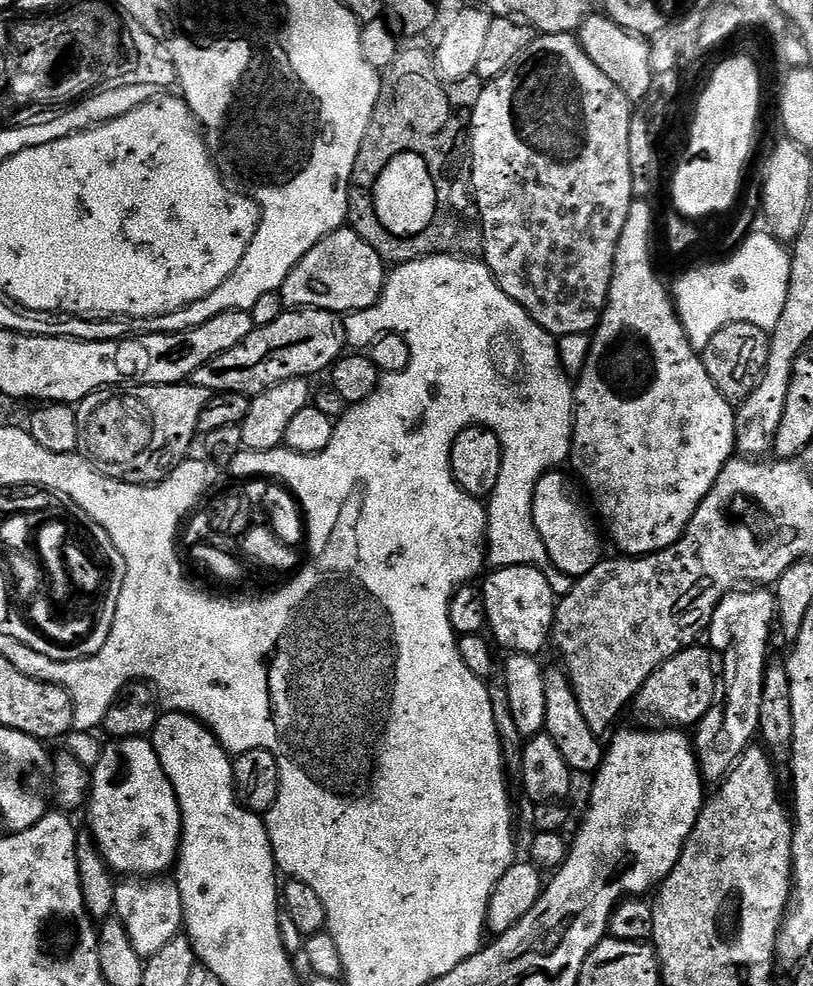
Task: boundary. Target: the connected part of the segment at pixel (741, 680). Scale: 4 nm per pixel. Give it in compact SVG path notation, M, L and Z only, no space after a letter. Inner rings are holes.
M756 586L751 590L737 590L734 592L729 592L726 598L722 598L718 602L718 606L714 610L714 614L712 615L712 621L708 624L708 630L706 633L707 640L712 641L711 647L715 649L717 653L718 651L724 655L724 666L722 670L722 704L724 700L724 709L720 712L720 721L717 722L716 728L708 728L704 733L700 736L700 741L697 739L695 741L694 747L698 753L698 760L700 765L700 771L705 779L708 782L719 782L724 779L725 776L728 775L729 772L732 771L732 768L738 763L740 755L745 752L748 747L757 739L758 733L760 731L760 715L762 714L762 690L764 689L764 670L768 666L768 661L770 659L770 653L768 653L768 639L772 636L772 628L774 632L774 625L777 623L778 613L776 611L776 597L773 595L771 591L767 587L764 586Z

